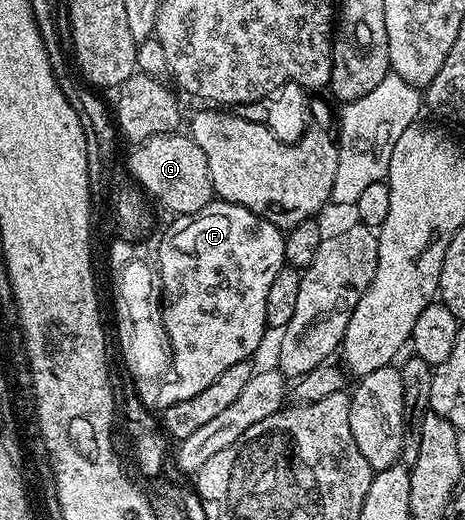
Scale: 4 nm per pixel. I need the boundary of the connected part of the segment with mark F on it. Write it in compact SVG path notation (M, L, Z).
M215 199L200 213L183 215L176 221L179 222L168 233L162 234L160 247L160 283L167 281L162 286L163 323L171 344L170 372L173 374L159 392L160 410L205 391L205 387L209 387L217 375L233 367L233 363L254 358L263 333L268 332L265 299L269 286L277 271L285 267L284 230L245 207Z

